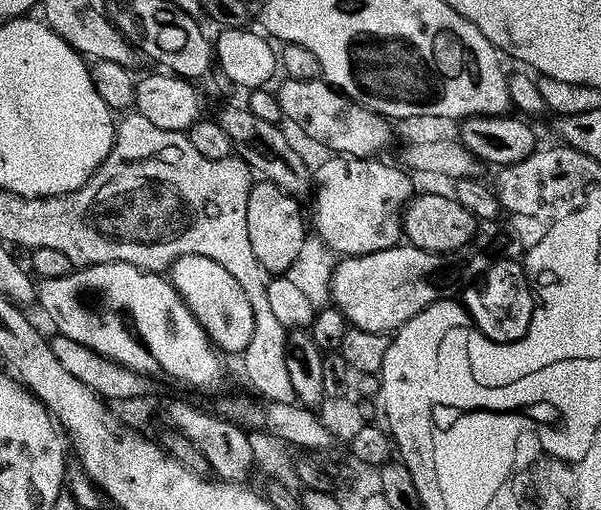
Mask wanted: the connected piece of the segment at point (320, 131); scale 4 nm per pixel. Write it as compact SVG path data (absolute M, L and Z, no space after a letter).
M284 79L282 83L275 90L282 117L295 124L307 137L331 148L330 151L370 159L393 139L392 125L384 117L339 93L325 80Z

